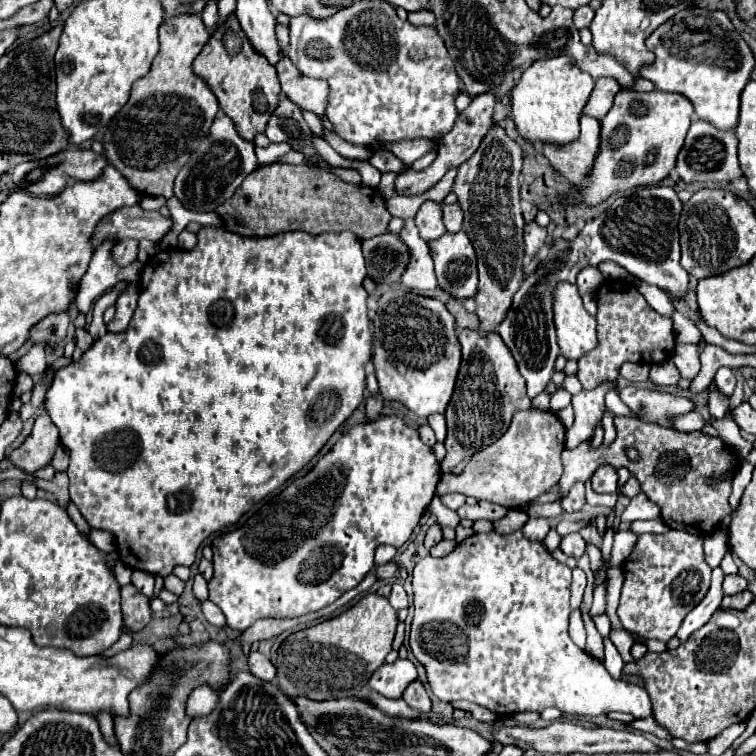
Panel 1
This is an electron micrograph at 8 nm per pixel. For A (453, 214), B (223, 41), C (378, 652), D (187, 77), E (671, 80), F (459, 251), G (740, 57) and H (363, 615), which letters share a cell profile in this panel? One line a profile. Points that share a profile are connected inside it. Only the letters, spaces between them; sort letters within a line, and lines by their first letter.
A
B
C H
D
E G
F

